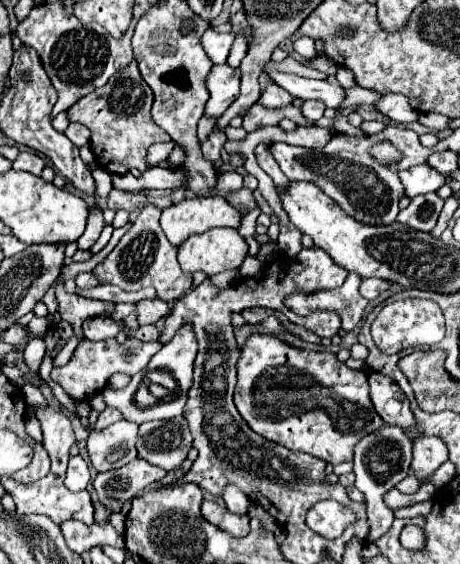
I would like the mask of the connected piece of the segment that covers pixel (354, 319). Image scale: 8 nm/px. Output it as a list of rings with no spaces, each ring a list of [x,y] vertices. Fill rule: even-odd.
[[[350,272],[346,282],[338,290],[324,290],[320,294],[294,294],[286,298],[286,306],[290,306],[296,314],[306,316],[312,310],[336,310],[342,316],[342,330],[350,332],[360,322],[366,306],[370,304],[360,294],[362,278],[356,272]]]

